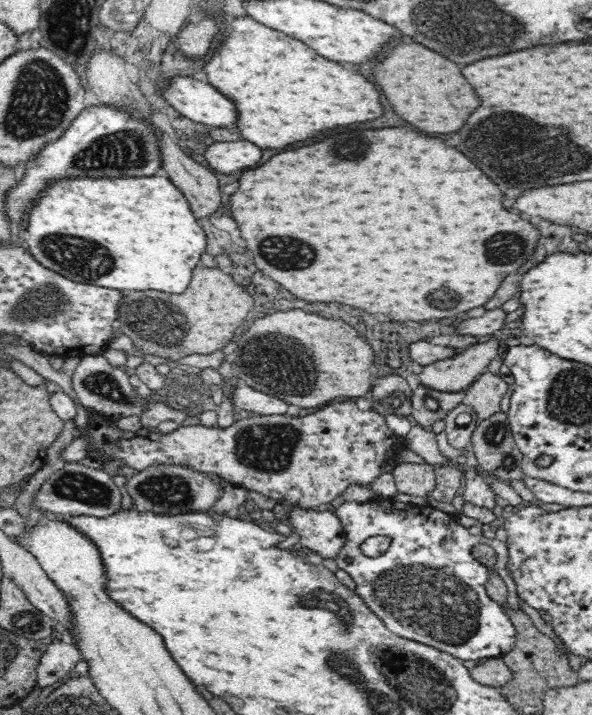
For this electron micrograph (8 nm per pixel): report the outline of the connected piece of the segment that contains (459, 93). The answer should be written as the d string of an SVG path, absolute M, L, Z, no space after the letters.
M420 44L394 46L382 60L374 62L372 76L378 78L378 86L382 86L396 114L424 132L458 132L470 112L480 104L472 86L460 74L460 68Z

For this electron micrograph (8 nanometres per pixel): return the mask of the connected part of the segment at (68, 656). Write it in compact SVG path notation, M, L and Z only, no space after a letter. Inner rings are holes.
M54 639L40 658L36 671L37 684L41 689L56 684L67 674L74 672L80 660L82 660L81 654L74 644Z

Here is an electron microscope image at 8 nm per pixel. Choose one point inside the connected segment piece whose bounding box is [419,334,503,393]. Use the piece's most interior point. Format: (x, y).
(457, 373)

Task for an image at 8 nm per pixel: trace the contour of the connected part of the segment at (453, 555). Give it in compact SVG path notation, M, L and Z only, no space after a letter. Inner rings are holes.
M391 497L367 501L364 503L344 502L337 509L332 509L342 523L346 538L340 552L334 557L340 570L350 574L356 582L355 593L370 607L370 610L379 616L383 623L400 638L407 638L421 642L424 645L446 652L460 661L479 661L480 659L497 659L507 652L514 650L517 630L510 620L509 611L502 608L496 600L492 600L486 593L488 582L488 568L472 558L474 544L488 544L494 548L498 562L494 570L504 578L508 591L506 602L508 609L518 607L519 594L517 593L514 579L508 574L507 558L508 547L505 542L490 539L488 535L470 535L468 528L460 525L456 518L444 513L430 504L425 506L413 505L394 501ZM370 536L390 536L391 543L387 551L377 557L368 557L360 551L360 544ZM345 558L350 558L351 563L346 563Z

